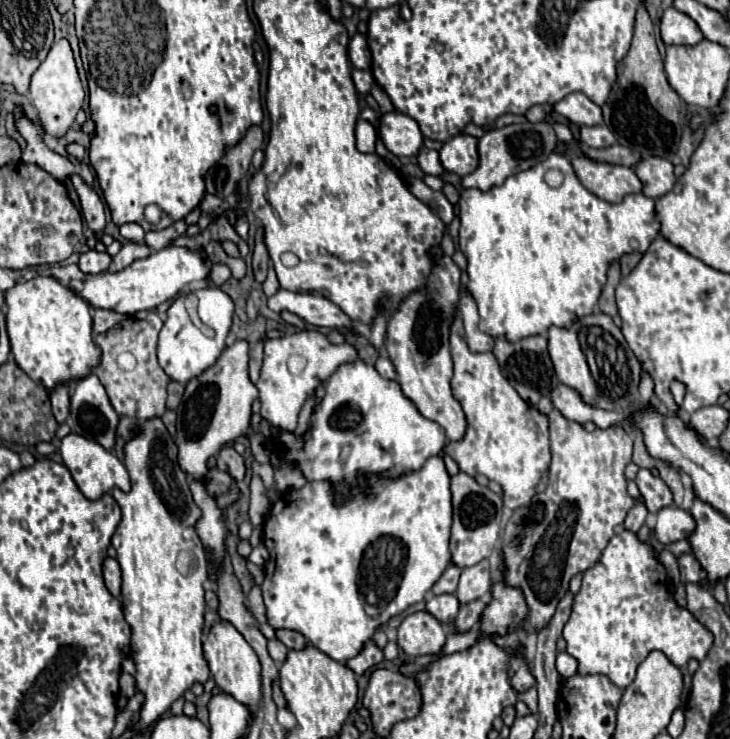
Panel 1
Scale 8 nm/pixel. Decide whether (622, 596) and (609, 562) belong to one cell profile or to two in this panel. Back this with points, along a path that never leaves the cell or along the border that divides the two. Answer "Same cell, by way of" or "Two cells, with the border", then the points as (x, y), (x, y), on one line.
Same cell, by way of (618, 579)

